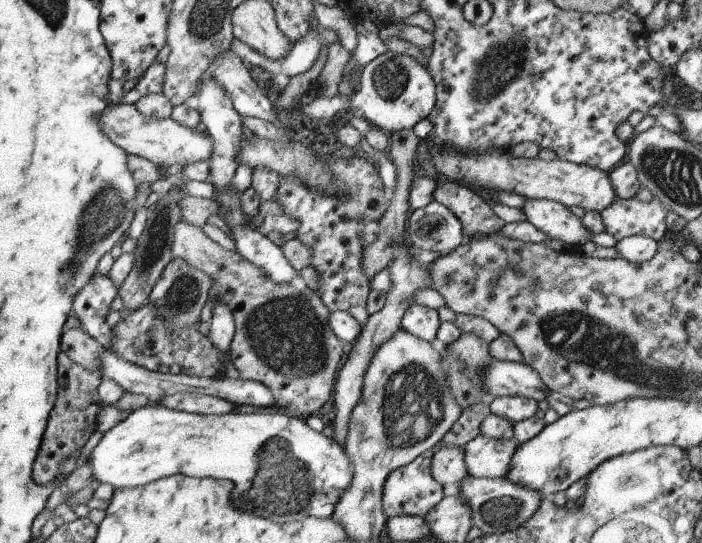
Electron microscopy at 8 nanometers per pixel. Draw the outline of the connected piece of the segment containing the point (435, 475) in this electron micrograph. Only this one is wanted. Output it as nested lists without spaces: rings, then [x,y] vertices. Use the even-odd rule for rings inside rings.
[[[438,446],[430,458],[431,478],[440,484],[455,484],[466,475],[462,448]]]

